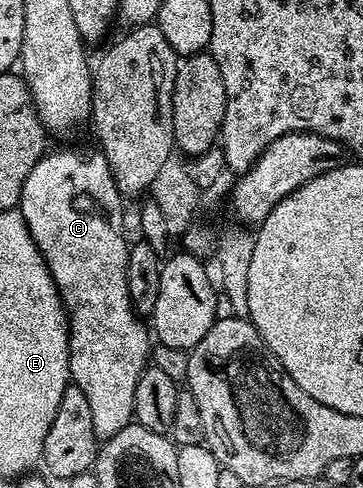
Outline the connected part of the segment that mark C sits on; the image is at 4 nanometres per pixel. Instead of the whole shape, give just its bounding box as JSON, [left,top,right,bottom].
[18,147,153,441]

